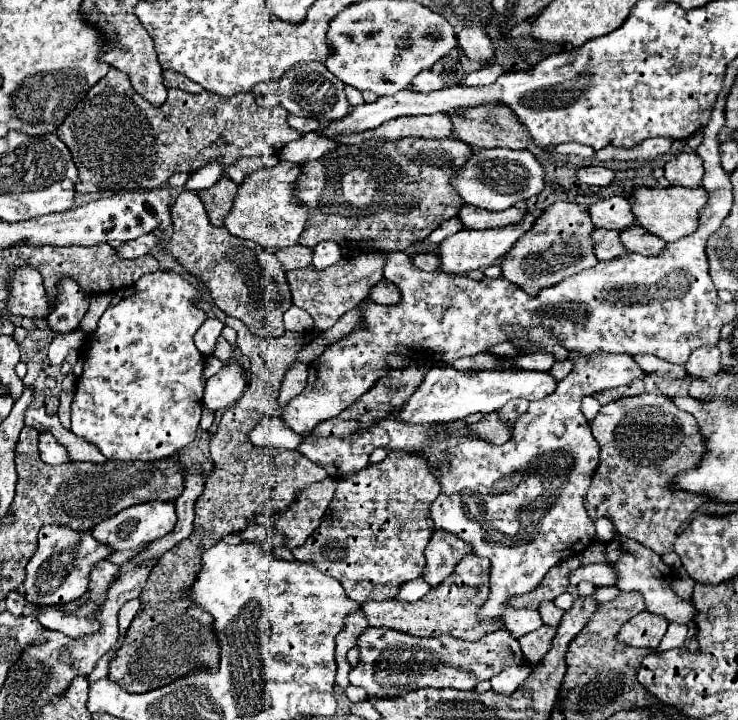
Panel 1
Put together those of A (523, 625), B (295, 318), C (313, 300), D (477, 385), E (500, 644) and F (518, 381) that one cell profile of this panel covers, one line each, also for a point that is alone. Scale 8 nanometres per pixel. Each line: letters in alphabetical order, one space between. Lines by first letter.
A
B
C
D F
E

